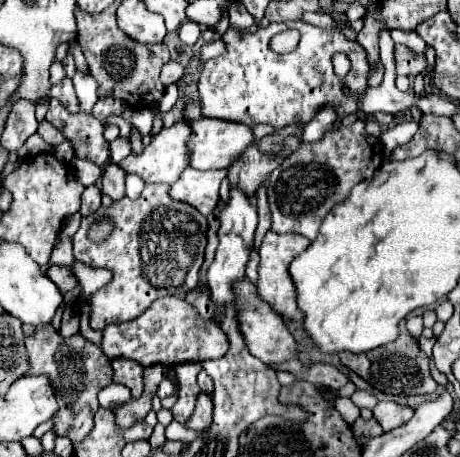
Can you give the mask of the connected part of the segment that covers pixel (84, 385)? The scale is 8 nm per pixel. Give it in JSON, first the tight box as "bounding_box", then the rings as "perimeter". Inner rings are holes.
{"bounding_box":[23,325,113,441],"perimeter":[[[23,325],[23,333],[29,357],[29,371],[25,375],[45,375],[59,401],[59,411],[51,417],[53,433],[69,437],[71,441],[83,441],[93,429],[93,415],[99,409],[97,393],[113,383],[111,361],[103,355],[99,345],[91,343],[81,333],[65,339],[53,325]]]}

